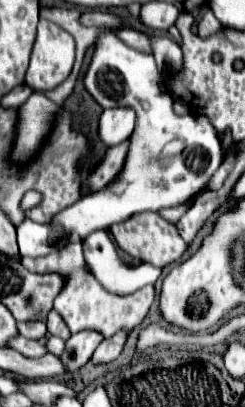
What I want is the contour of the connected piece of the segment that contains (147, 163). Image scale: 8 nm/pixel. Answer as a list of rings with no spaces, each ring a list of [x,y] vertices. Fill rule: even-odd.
[[[102,34],[96,42],[92,64],[84,76],[84,86],[102,108],[132,108],[136,112],[136,128],[130,136],[124,168],[108,186],[84,194],[78,202],[58,212],[50,222],[38,224],[24,220],[18,226],[20,256],[46,256],[66,244],[82,242],[94,230],[104,230],[116,222],[124,222],[138,212],[160,212],[164,208],[182,206],[206,188],[224,160],[218,132],[204,116],[194,118],[174,112],[172,96],[168,96],[160,84],[160,72],[152,54],[132,50],[122,40]],[[170,156],[174,158],[174,166],[172,160],[168,162]],[[158,160],[168,164],[164,166]]]

